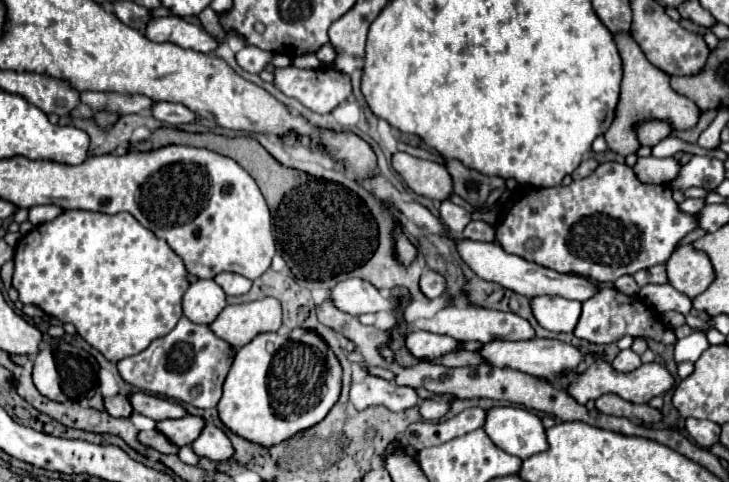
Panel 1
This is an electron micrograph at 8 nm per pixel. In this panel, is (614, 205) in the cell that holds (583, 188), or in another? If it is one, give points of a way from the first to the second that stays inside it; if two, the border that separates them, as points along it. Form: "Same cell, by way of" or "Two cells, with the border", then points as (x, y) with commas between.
Same cell, by way of (604, 187)

